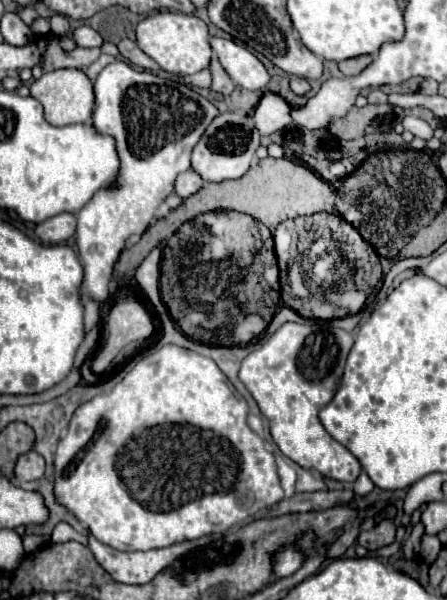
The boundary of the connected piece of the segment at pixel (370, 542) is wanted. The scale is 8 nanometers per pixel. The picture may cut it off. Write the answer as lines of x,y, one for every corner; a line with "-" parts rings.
381,520
377,526
373,526
371,530
363,530
357,538
357,542
361,546
365,546
369,552
375,552
381,546
387,546
395,540
395,532
397,526
391,520

